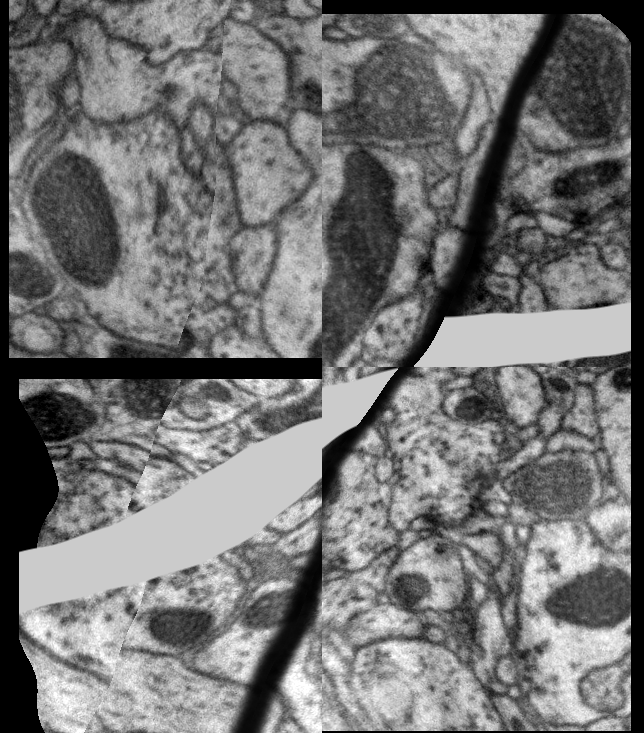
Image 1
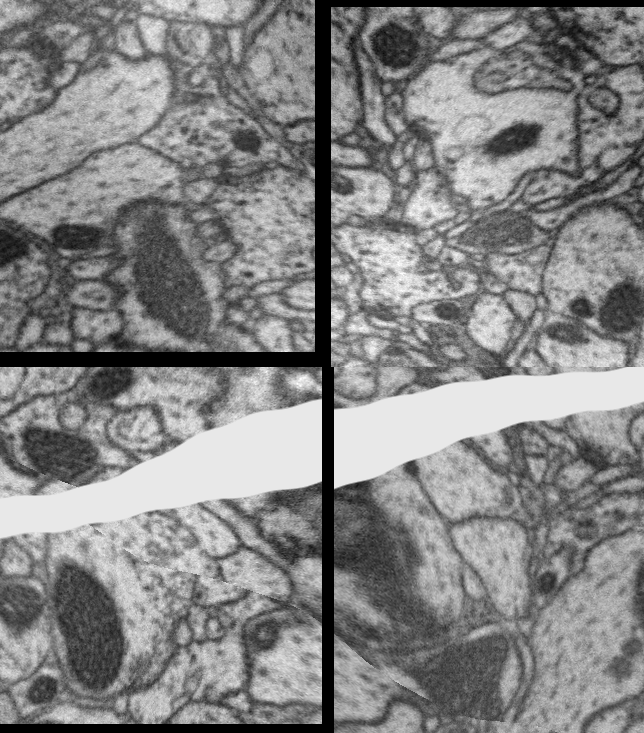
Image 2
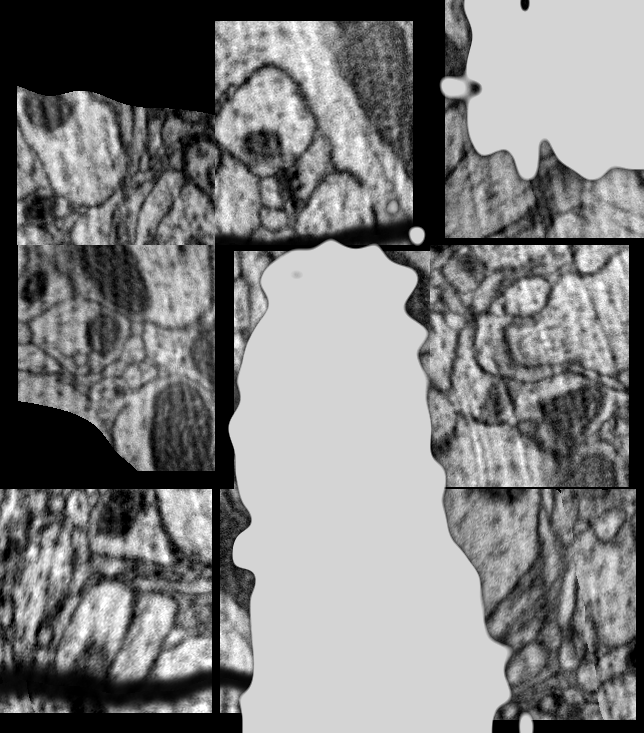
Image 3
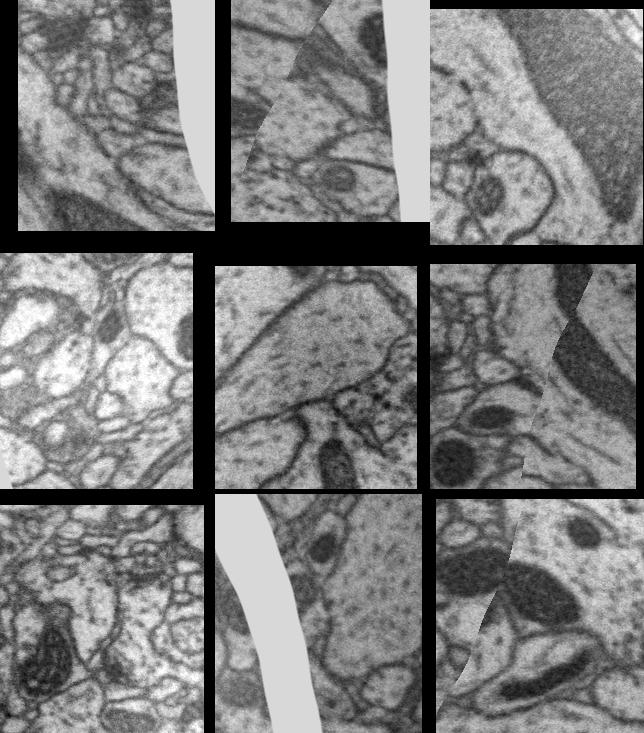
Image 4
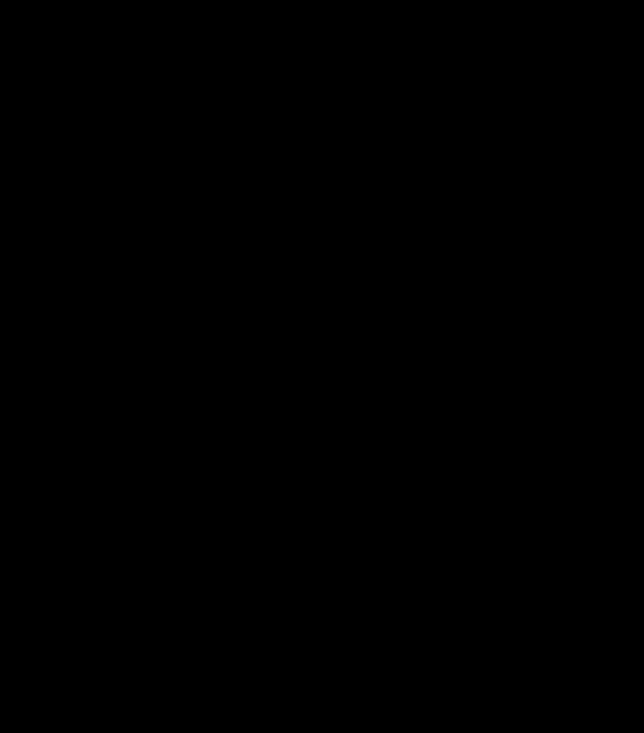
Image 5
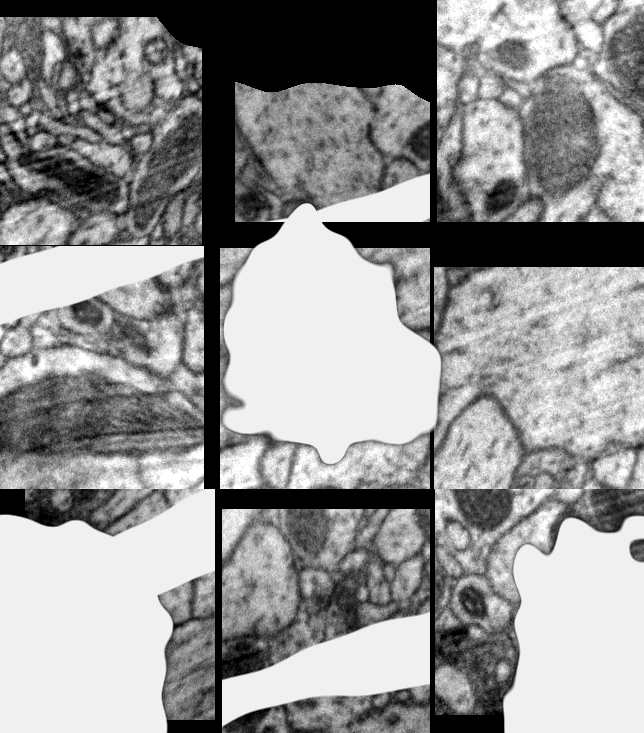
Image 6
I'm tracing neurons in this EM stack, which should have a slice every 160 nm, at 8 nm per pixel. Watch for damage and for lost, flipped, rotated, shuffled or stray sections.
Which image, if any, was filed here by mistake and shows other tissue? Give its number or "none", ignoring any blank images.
none

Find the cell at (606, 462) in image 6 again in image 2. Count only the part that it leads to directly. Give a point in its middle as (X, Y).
(108, 326)

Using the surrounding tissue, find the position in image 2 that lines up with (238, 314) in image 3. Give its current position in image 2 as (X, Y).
(106, 433)

